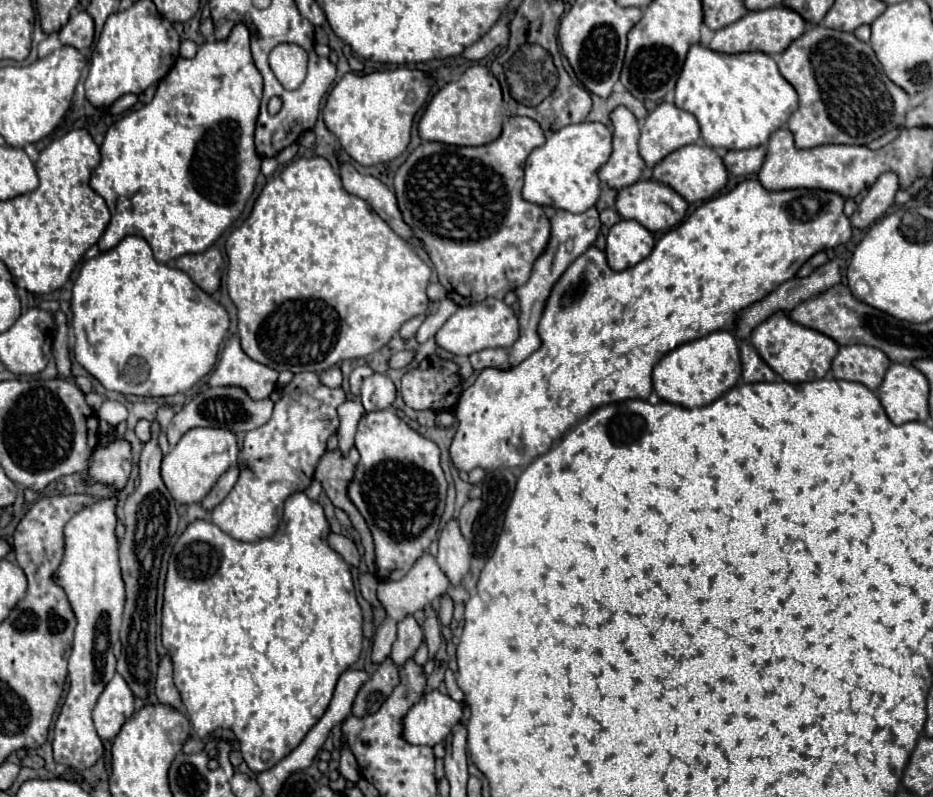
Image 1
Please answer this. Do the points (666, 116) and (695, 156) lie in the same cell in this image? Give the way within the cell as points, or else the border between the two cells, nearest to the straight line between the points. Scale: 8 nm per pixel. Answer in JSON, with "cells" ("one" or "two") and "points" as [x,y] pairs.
{"cells":"two","points":[[648,171],[657,165],[661,159],[669,155],[669,153],[685,147],[685,145],[700,143]]}

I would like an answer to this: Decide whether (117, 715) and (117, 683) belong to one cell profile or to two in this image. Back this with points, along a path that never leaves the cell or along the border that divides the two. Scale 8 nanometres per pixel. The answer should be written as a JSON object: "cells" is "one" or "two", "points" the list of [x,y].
{"cells":"one","points":[[109,717],[104,703]]}

